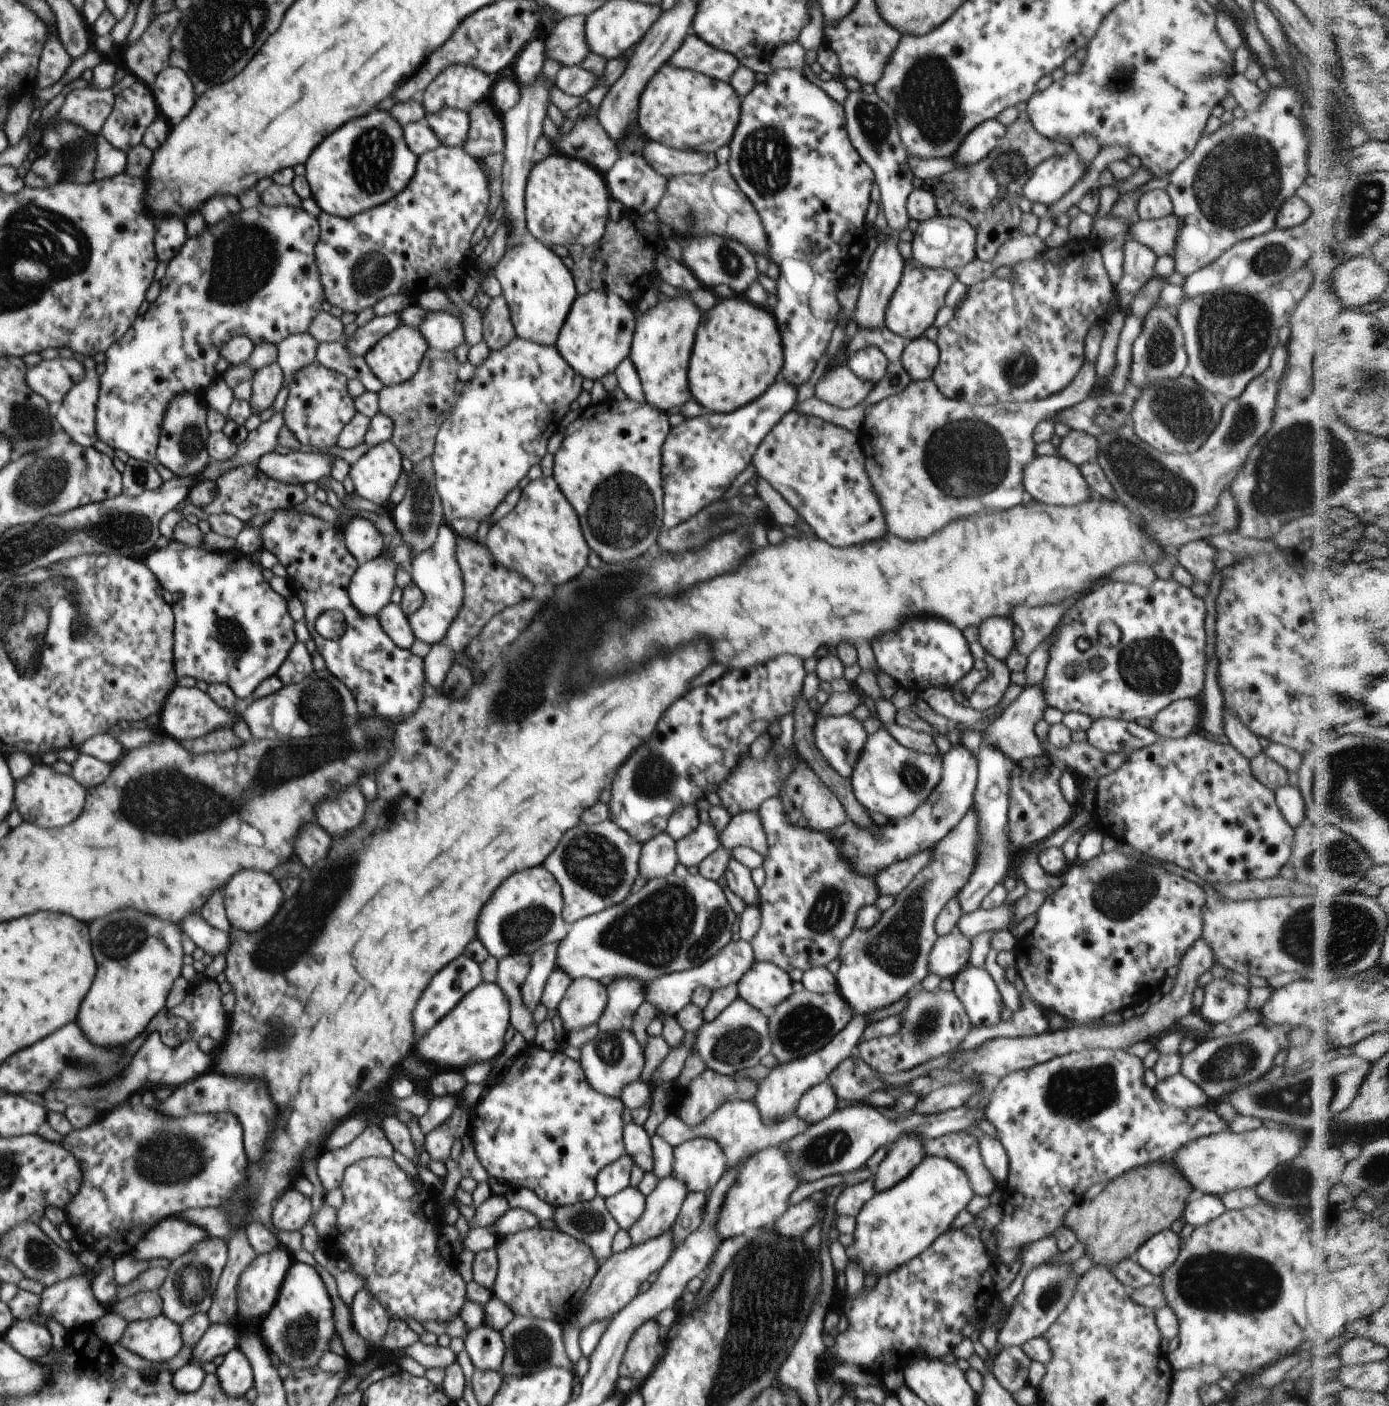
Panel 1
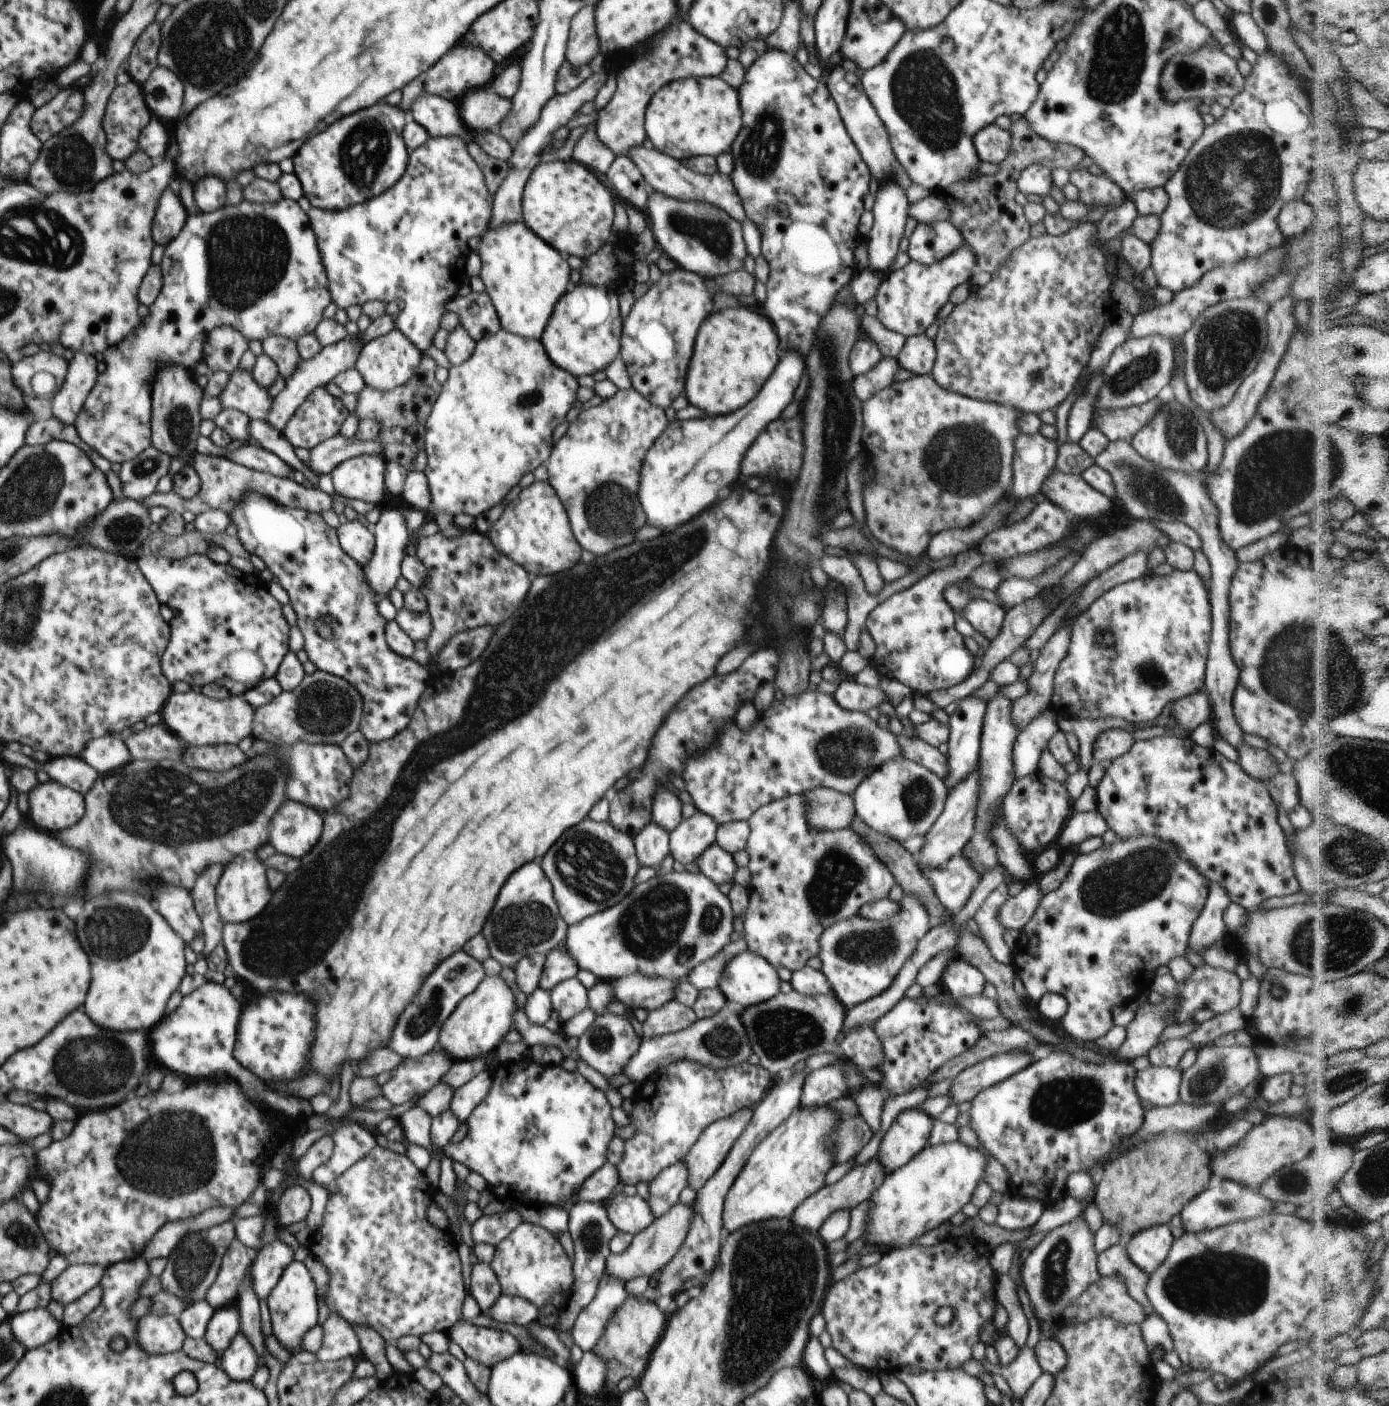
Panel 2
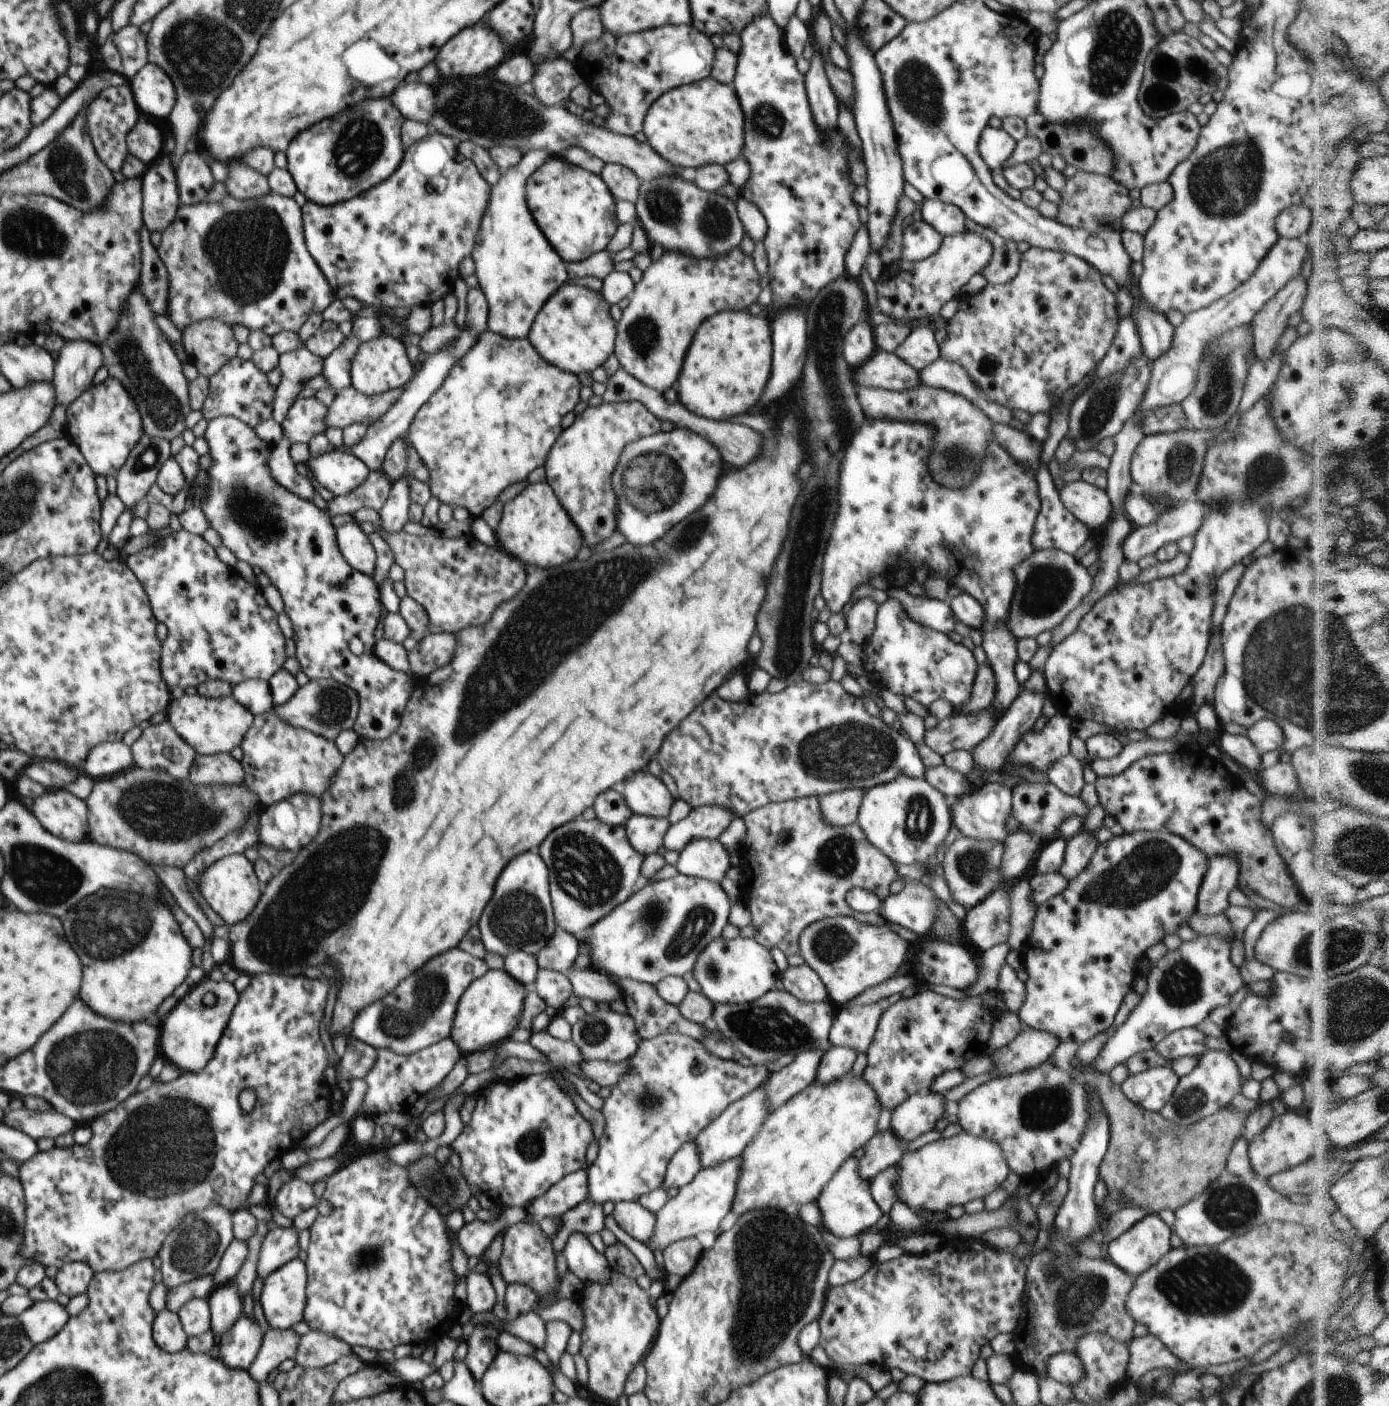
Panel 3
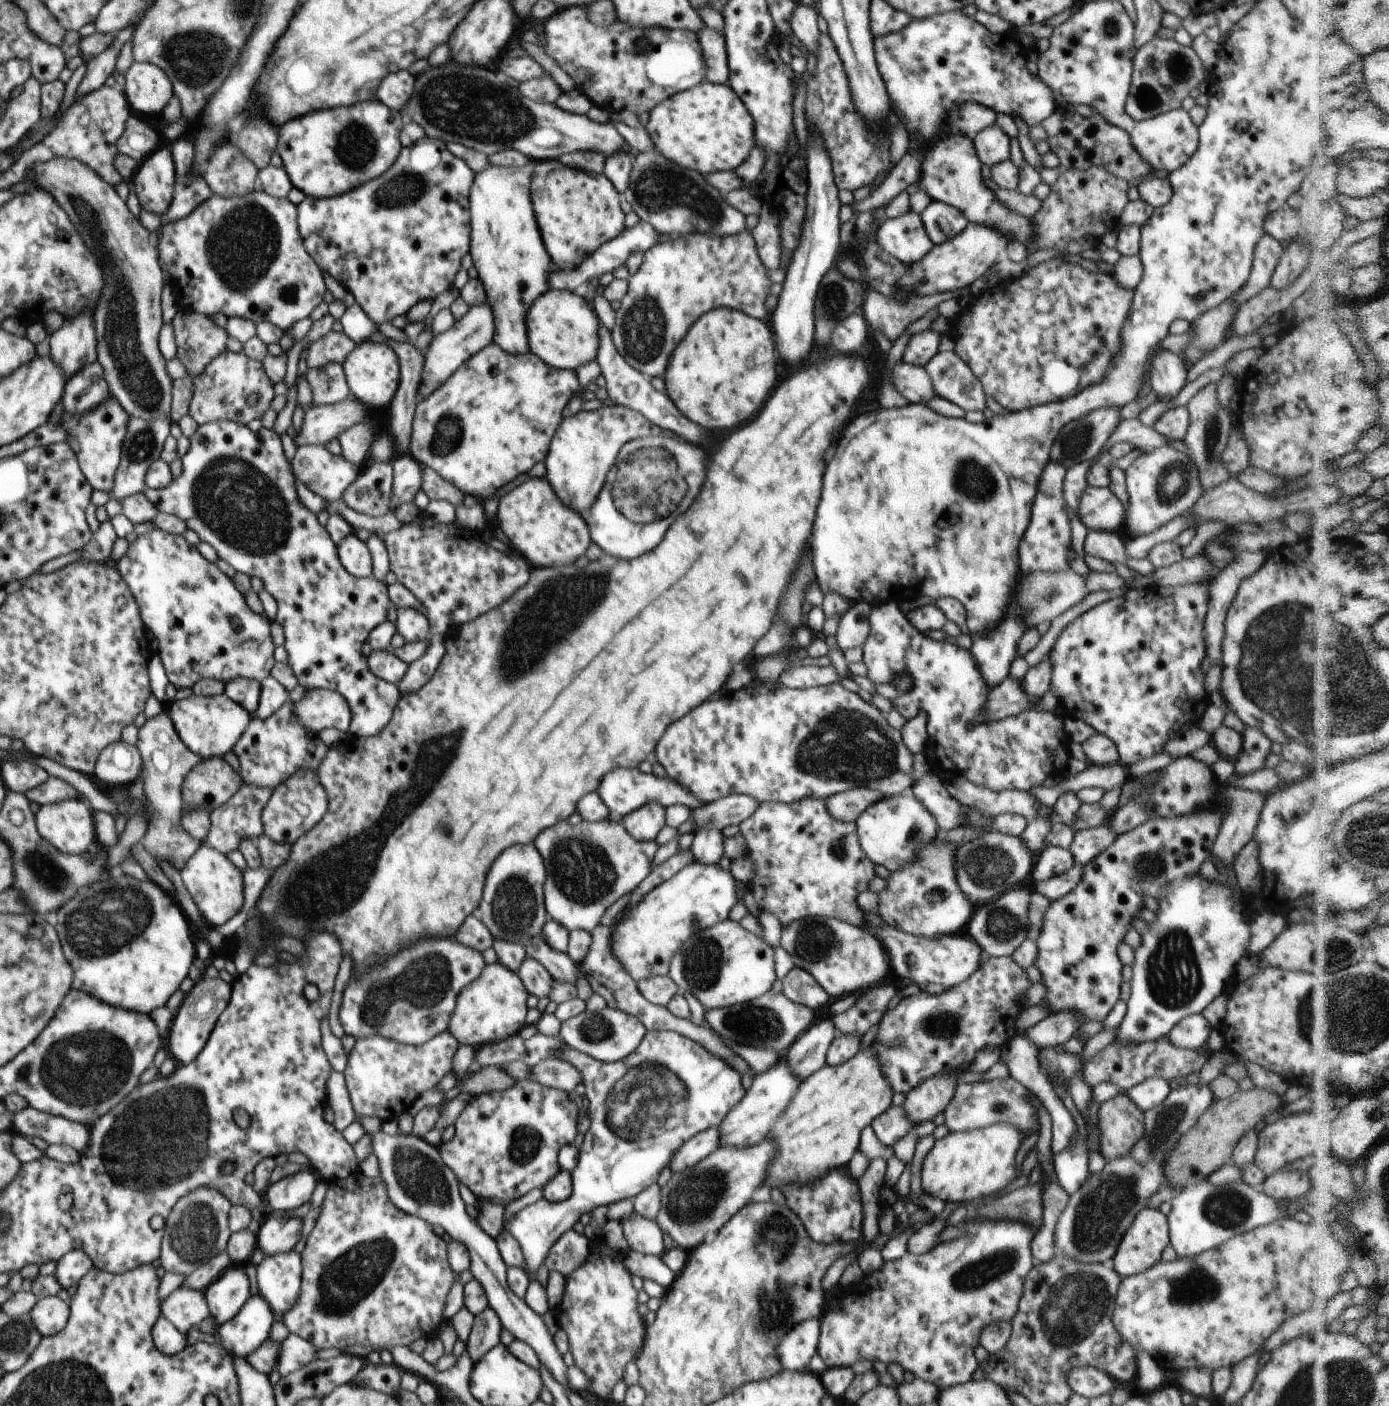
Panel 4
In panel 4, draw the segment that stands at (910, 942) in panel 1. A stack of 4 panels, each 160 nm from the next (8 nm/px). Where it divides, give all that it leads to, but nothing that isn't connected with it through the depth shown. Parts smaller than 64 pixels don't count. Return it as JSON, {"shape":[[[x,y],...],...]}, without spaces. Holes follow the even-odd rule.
{"shape":[[[806,917],[791,922],[787,927],[782,927],[780,946],[790,954],[795,966],[809,972],[832,998],[864,991],[870,987],[882,984],[886,974],[892,972],[889,964],[889,954],[885,946],[879,941],[879,938],[876,938],[876,935],[869,933],[862,927],[840,919]]]}

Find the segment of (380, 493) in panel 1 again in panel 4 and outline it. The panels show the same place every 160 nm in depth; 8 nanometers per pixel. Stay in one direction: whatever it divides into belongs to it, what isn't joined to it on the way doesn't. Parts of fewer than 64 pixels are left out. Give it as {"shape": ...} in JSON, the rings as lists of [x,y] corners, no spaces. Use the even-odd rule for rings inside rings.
{"shape":[[[300,445],[294,459],[291,461],[293,475],[296,482],[308,486],[314,494],[321,496],[325,501],[337,501],[345,490],[353,483],[363,470],[363,466],[355,465],[346,460],[341,454],[331,453],[324,445]]]}

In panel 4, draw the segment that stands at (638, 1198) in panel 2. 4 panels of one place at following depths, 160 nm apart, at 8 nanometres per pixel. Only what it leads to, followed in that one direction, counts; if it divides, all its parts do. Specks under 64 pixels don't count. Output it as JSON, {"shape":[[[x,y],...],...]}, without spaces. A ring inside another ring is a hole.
{"shape":[[[633,1210],[620,1222],[623,1234],[632,1251],[662,1256],[665,1251],[664,1233],[656,1221],[639,1215]]]}

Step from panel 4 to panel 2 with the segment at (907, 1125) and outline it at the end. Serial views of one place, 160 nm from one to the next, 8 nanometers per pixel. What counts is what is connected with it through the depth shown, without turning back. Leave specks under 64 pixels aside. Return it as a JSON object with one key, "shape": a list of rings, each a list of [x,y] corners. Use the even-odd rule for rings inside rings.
{"shape":[[[873,1158],[866,1165],[854,1168],[848,1171],[839,1181],[829,1186],[824,1185],[817,1193],[809,1196],[805,1201],[802,1201],[798,1208],[794,1210],[790,1220],[800,1228],[807,1231],[818,1231],[822,1223],[833,1213],[839,1210],[851,1210],[868,1202],[872,1193],[880,1186],[884,1180],[886,1173],[879,1162]]]}

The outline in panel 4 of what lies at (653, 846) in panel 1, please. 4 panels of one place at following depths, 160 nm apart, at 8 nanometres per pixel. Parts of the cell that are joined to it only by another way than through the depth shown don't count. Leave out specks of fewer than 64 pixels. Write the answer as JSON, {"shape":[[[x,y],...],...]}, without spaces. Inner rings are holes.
{"shape":[[[646,803],[629,815],[623,816],[620,821],[625,826],[627,834],[634,840],[654,841],[658,832],[666,825],[665,808],[658,803]]]}

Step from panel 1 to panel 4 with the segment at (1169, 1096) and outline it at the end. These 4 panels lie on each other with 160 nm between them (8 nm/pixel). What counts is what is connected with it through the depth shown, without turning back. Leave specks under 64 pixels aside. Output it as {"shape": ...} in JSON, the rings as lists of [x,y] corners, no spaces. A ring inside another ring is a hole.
{"shape":[[[1150,1077],[1129,1088],[1126,1093],[1135,1105],[1145,1112],[1160,1106],[1172,1087],[1165,1078]]]}

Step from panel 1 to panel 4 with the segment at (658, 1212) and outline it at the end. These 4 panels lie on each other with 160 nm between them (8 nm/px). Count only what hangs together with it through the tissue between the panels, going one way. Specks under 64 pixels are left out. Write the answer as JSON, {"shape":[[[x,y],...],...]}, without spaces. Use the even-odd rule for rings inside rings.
{"shape":[[[710,1127],[695,1134],[676,1149],[668,1167],[672,1172],[678,1173],[691,1166],[696,1166],[698,1162],[704,1160],[720,1146],[720,1139],[721,1132],[717,1127]]]}

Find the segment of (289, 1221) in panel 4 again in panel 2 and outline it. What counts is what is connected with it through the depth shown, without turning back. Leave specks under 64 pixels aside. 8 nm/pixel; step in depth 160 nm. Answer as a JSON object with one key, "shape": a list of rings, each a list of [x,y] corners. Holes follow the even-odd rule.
{"shape":[[[280,1239],[264,1245],[251,1264],[251,1281],[259,1300],[266,1300],[279,1283],[284,1269],[294,1261],[294,1251]]]}

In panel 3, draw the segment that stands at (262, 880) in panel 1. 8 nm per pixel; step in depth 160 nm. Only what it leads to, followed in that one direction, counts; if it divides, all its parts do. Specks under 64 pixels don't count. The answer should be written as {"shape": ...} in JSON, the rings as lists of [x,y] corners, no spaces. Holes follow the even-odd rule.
{"shape":[[[236,853],[217,860],[212,867],[207,867],[201,875],[201,884],[198,885],[202,896],[207,900],[208,906],[231,927],[243,921],[258,904],[262,893],[258,887],[259,878],[255,873],[253,862],[243,853]]]}

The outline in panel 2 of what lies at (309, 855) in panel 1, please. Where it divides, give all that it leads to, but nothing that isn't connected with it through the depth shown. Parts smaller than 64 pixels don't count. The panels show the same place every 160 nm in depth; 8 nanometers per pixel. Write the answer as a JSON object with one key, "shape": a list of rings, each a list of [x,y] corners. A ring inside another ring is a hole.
{"shape":[[[287,800],[272,817],[268,844],[297,859],[308,854],[323,831],[323,816],[305,804]]]}

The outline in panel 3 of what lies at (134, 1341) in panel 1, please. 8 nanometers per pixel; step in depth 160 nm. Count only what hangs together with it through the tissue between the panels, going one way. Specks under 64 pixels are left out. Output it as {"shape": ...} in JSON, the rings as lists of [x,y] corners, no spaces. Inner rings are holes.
{"shape":[[[161,1310],[155,1313],[153,1322],[154,1342],[166,1352],[177,1353],[187,1348],[187,1334],[178,1313]]]}

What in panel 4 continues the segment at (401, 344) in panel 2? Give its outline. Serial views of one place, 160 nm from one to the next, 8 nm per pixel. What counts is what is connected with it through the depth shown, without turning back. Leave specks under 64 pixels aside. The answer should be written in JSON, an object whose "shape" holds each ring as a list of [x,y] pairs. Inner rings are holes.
{"shape":[[[364,341],[354,347],[354,350],[348,354],[343,366],[347,385],[350,392],[362,404],[377,411],[384,406],[388,406],[395,397],[400,382],[399,358],[394,349],[384,343]]]}

